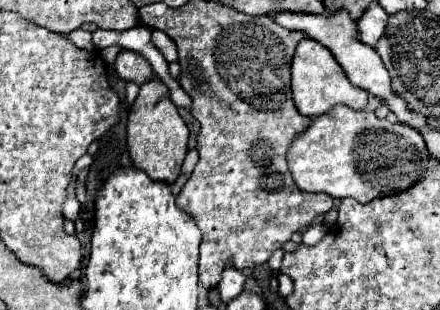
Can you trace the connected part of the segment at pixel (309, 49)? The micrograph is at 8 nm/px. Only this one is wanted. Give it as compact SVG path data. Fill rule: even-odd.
M305 36L295 48L293 64L291 64L291 90L297 110L309 118L329 112L335 104L345 104L353 110L363 110L367 106L367 92L355 88L345 76L345 70L329 52L329 48L325 48L323 44L315 42L309 36Z

